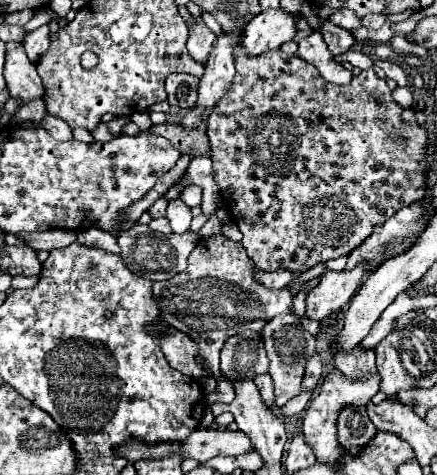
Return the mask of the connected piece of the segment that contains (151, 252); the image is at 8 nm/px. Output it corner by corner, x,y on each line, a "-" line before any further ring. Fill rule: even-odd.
140,223
132,225
122,235
118,235
118,245
122,249
120,257
124,259
126,267
146,279
152,279
152,281
164,281
164,279
170,279
176,273
184,271
188,255
198,245
198,241
200,241
200,237
192,231
182,233
182,235
176,235
176,233
162,235
162,233
152,231
148,225
140,225

